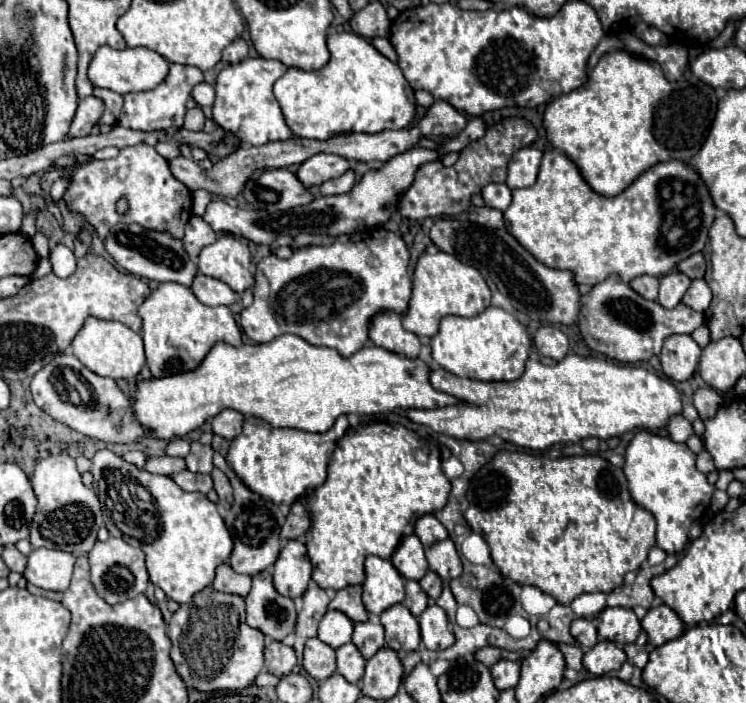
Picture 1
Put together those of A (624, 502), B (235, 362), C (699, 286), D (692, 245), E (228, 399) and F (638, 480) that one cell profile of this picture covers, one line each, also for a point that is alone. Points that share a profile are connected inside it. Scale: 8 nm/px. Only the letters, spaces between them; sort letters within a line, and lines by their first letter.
A
B E
C
D
F

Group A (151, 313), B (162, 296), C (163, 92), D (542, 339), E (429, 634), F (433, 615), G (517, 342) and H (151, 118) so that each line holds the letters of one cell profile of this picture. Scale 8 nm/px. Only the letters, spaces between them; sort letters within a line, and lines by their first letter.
A B
C H
D
E F
G

